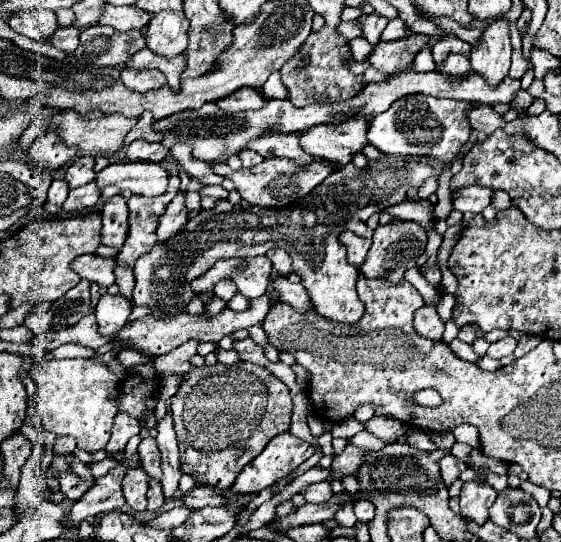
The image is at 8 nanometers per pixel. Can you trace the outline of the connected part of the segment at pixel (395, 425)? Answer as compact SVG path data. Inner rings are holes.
M373 417L365 423L367 431L371 431L373 435L377 435L379 439L385 439L385 441L397 441L405 431L407 427L401 425L397 419L393 417Z

